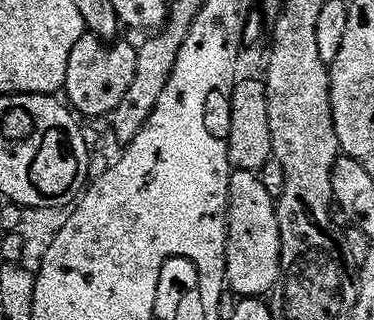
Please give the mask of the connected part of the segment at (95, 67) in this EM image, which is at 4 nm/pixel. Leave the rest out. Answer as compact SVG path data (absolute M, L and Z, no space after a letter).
M86 33L75 45L75 49L71 49L71 61L67 61L67 81L63 95L68 106L78 116L86 115L89 119L101 119L104 115L105 118L112 116L119 101L127 97L127 89L131 89L131 81L135 81L137 47L121 42L110 45Z

